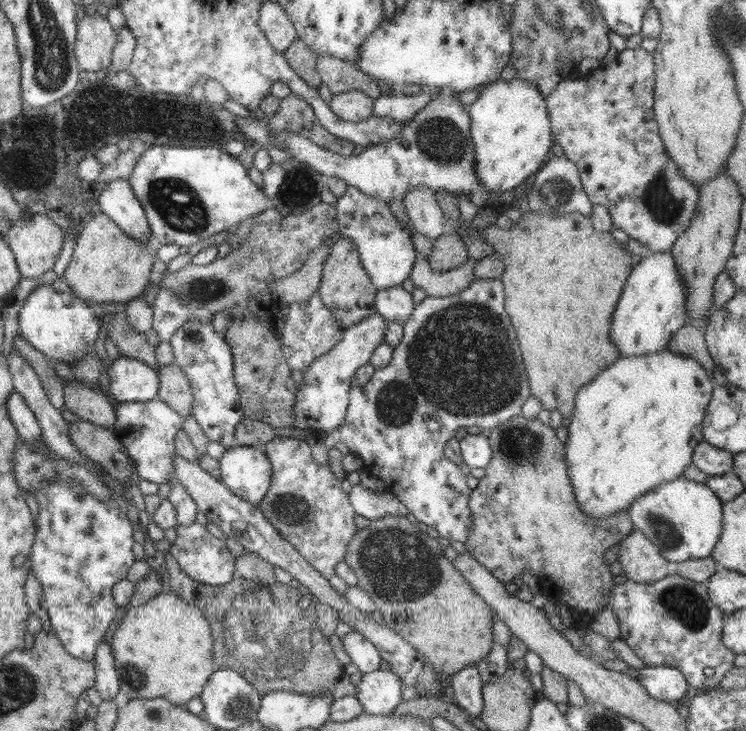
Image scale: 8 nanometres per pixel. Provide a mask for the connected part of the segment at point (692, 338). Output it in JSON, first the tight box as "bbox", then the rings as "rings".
{"bbox":[666,324,715,377],"rings":[[[685,324],[669,339],[666,349],[674,354],[696,359],[705,368],[707,375],[712,377],[715,364],[706,346],[705,333],[698,328]]]}

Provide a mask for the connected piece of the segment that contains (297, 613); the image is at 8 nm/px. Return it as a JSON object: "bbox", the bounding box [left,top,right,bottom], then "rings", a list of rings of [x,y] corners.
{"bbox":[160,552,345,696],"rings":[[[170,552],[162,556],[160,567],[160,571],[169,574],[169,590],[201,609],[208,619],[213,639],[214,662],[220,664],[222,668],[238,671],[262,696],[274,691],[290,691],[308,696],[332,693],[336,683],[345,675],[344,667],[337,661],[329,638],[322,635],[316,623],[318,600],[306,587],[294,582],[284,585],[277,581],[272,586],[266,586],[239,576],[234,577],[226,585],[204,585],[188,577]]]}

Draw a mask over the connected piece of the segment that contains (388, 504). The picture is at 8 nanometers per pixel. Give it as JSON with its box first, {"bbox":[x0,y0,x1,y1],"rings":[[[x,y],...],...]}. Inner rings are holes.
{"bbox":[348,483,410,521],"rings":[[[359,483],[352,487],[348,497],[356,514],[370,521],[382,519],[389,514],[394,517],[410,517],[405,504],[386,491],[371,491]]]}

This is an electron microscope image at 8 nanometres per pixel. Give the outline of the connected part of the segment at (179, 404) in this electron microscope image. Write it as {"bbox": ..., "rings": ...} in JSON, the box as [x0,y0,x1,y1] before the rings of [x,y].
{"bbox":[159,364,193,416],"rings":[[[176,364],[162,365],[159,373],[159,394],[180,416],[191,415],[193,392],[185,372]]]}

